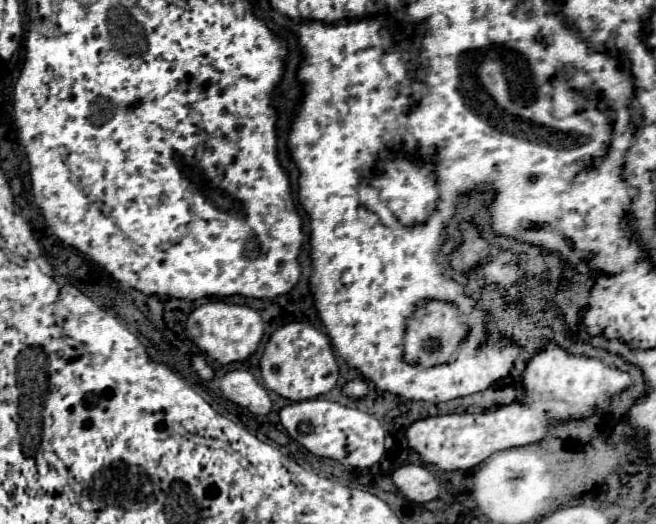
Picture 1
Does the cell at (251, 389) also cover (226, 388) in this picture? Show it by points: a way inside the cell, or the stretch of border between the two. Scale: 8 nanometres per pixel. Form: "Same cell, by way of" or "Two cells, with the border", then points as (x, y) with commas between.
Same cell, by way of (239, 389)

